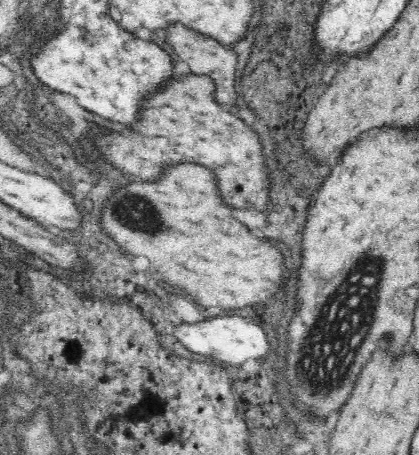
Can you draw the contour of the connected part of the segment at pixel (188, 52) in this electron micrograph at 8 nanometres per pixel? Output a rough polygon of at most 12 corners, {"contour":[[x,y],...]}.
{"contour":[[173,25],[167,41],[191,67],[217,83],[217,101],[237,105],[233,47],[185,25]]}

